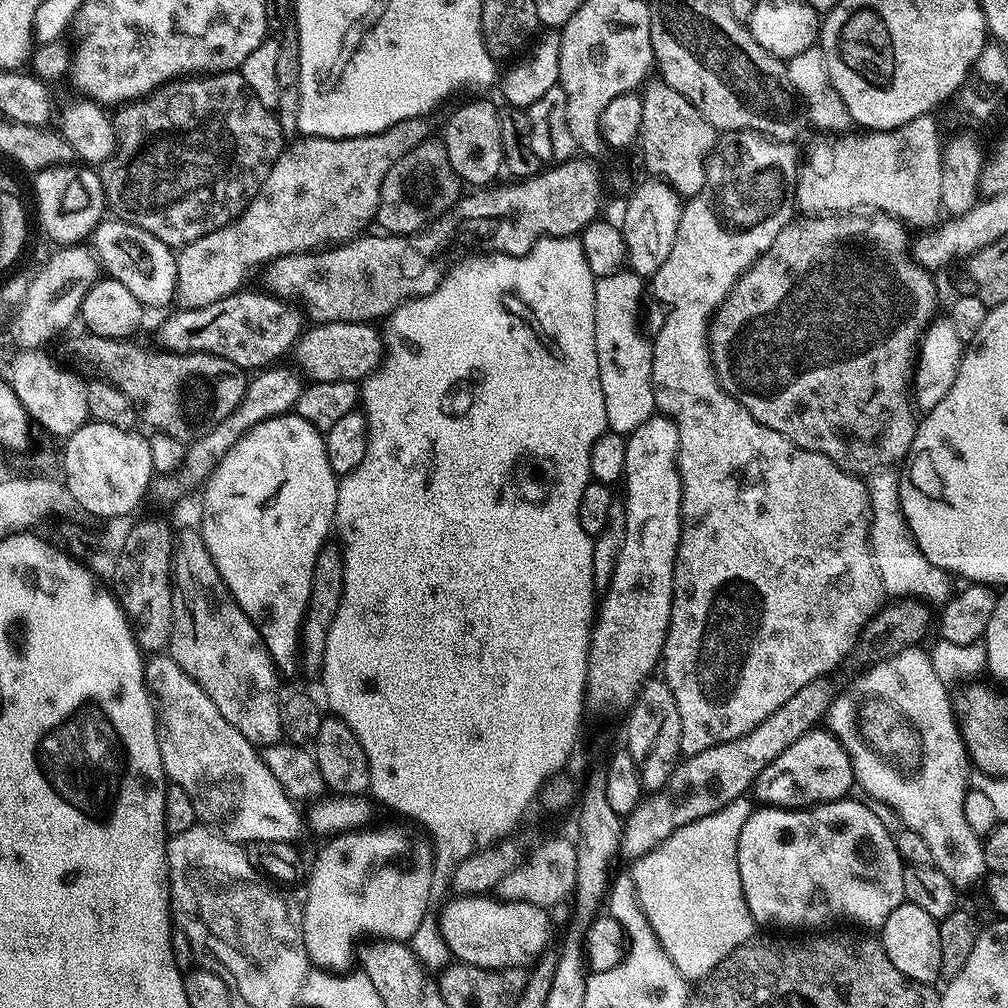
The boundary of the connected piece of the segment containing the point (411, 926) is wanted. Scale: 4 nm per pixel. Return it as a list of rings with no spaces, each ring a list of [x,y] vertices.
[[[368,831],[331,837],[316,861],[311,861],[306,876],[308,893],[304,916],[302,912],[299,917],[300,929],[309,961],[325,972],[347,973],[358,952],[356,943],[363,936],[408,942],[428,911],[433,849],[427,843],[412,845],[411,838],[400,832]]]

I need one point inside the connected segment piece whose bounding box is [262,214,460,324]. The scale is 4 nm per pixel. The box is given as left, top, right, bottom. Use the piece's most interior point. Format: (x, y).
(359, 281)

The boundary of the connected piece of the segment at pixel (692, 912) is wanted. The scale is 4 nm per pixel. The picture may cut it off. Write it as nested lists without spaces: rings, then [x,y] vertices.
[[[735,800],[730,802],[730,806],[706,818],[698,818],[674,830],[674,834],[670,834],[670,838],[663,840],[654,850],[635,857],[633,864],[636,865],[630,868],[640,905],[654,934],[660,939],[661,946],[674,966],[678,966],[678,970],[689,982],[703,979],[735,947],[742,946],[750,939],[758,928],[750,914],[750,906],[746,906],[742,878],[738,874],[738,834],[742,834],[742,826],[746,826],[746,818],[750,818],[754,810],[753,801],[749,800]]]

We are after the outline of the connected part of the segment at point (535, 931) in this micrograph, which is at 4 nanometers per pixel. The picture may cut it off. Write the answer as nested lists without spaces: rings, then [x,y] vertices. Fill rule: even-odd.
[[[456,896],[449,899],[439,912],[442,937],[453,957],[465,964],[474,964],[482,968],[524,968],[531,965],[549,947],[548,939],[552,936],[552,924],[548,921],[549,913],[530,902],[510,902],[482,896]]]

